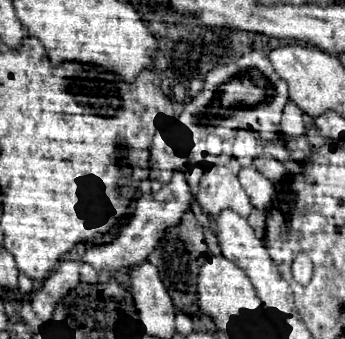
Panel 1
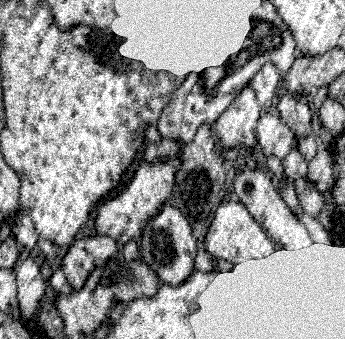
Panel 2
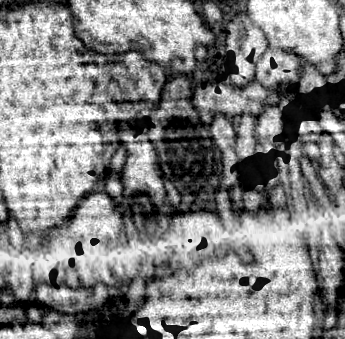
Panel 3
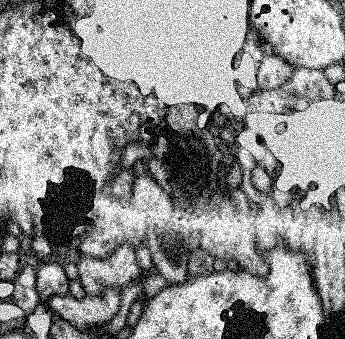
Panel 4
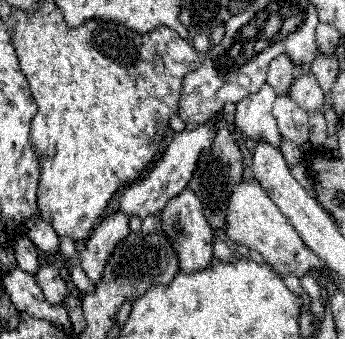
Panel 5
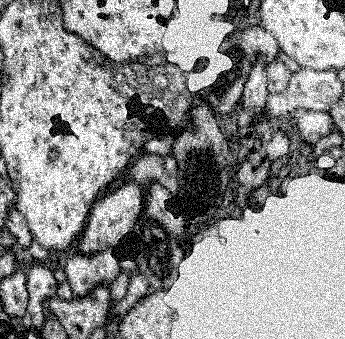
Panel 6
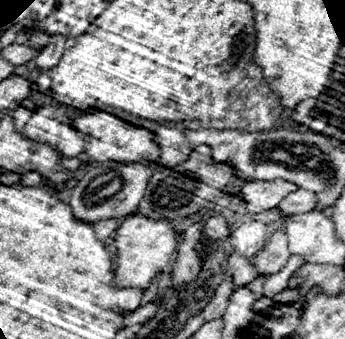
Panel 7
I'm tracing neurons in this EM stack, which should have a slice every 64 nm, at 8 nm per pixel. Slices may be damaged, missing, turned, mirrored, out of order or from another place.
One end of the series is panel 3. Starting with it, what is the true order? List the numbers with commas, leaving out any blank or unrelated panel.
3, 4, 6, 7, 2, 5, 1

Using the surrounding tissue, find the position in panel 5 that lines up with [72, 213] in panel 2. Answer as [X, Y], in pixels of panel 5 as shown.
[89, 202]

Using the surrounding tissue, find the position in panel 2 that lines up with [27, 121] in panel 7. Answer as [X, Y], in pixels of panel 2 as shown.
[67, 278]

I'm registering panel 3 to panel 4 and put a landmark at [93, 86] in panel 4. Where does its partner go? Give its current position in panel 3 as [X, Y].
[91, 83]

